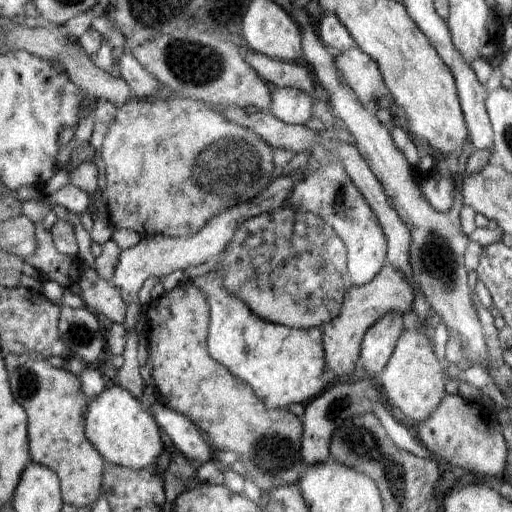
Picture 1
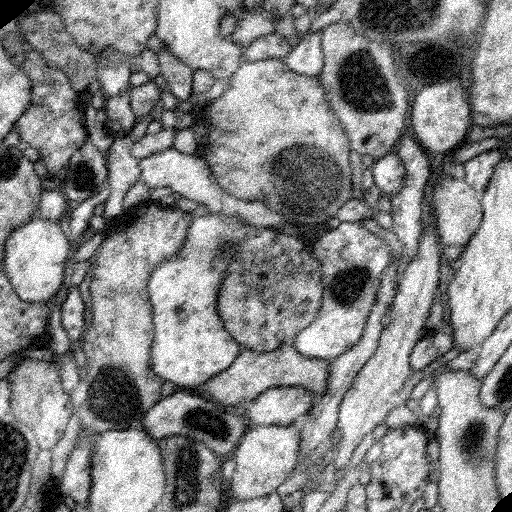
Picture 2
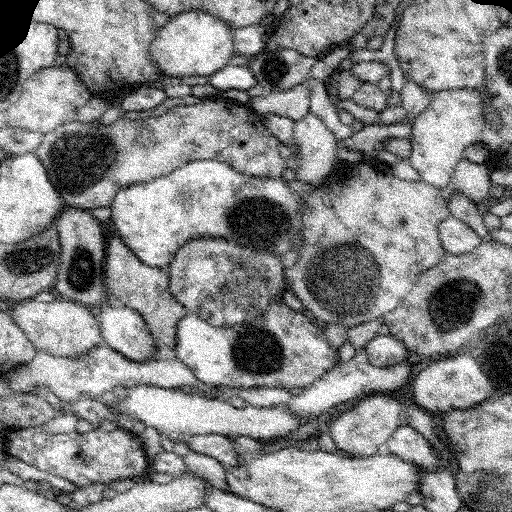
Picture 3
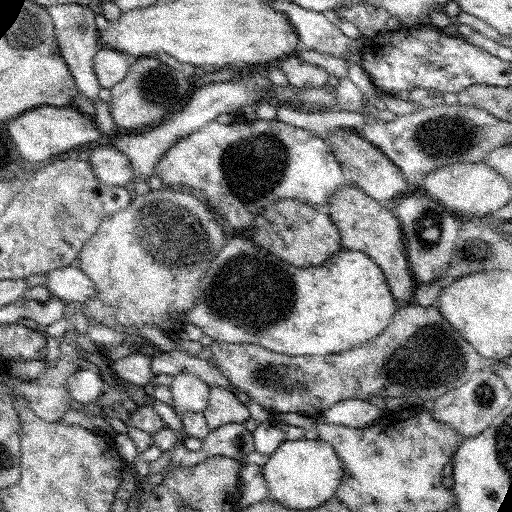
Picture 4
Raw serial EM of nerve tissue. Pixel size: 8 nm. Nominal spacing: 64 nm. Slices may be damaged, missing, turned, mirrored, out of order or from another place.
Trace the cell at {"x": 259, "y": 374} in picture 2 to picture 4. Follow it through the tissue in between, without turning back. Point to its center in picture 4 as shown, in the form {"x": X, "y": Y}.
{"x": 365, "y": 224}

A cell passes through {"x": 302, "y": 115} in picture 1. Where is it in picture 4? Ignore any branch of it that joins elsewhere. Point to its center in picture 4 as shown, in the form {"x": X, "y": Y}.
{"x": 112, "y": 166}

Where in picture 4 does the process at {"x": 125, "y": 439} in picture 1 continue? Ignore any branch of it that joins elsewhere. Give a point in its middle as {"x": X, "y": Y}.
{"x": 300, "y": 474}

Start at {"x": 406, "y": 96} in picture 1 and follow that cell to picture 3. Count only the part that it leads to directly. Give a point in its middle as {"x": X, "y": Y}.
{"x": 299, "y": 487}

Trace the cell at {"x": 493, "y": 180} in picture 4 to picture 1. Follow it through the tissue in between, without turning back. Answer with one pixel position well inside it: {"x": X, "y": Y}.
{"x": 414, "y": 380}

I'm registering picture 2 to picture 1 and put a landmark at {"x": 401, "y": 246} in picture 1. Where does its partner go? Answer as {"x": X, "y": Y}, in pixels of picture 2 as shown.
{"x": 359, "y": 359}

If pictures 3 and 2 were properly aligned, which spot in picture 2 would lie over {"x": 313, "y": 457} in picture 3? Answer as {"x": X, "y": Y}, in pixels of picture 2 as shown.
{"x": 465, "y": 266}

